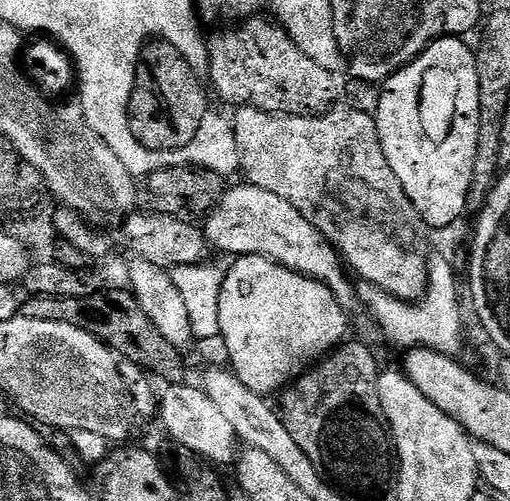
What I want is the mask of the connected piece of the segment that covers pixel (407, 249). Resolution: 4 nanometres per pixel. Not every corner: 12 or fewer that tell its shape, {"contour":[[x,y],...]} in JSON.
{"contour":[[237,107],[249,185],[413,303],[432,247],[364,111]]}

